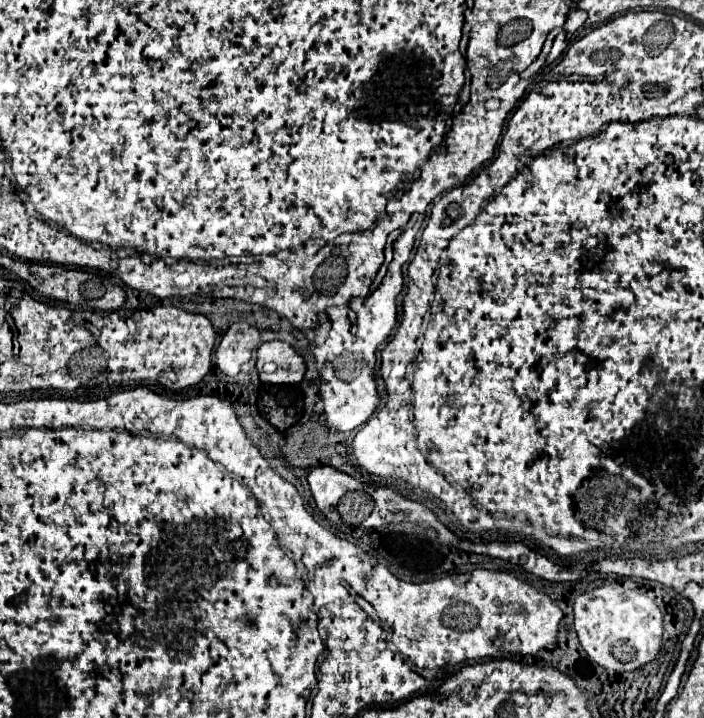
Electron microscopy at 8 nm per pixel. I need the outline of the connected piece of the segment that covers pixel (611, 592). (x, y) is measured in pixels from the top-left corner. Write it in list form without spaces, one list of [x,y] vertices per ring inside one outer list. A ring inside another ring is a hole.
[[[600,586],[584,592],[573,605],[574,628],[588,656],[606,670],[630,672],[658,658],[662,648],[662,610],[644,590]]]

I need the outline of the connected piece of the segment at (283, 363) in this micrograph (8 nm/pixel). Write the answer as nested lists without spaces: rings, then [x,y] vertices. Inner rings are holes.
[[[272,340],[258,348],[258,372],[266,384],[298,384],[306,374],[304,358],[286,342]],[[272,362],[272,370],[264,370],[264,364]]]

